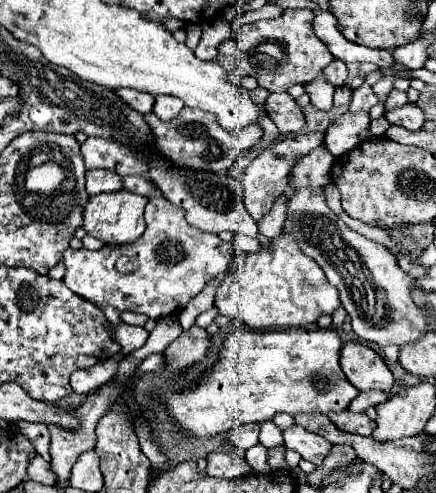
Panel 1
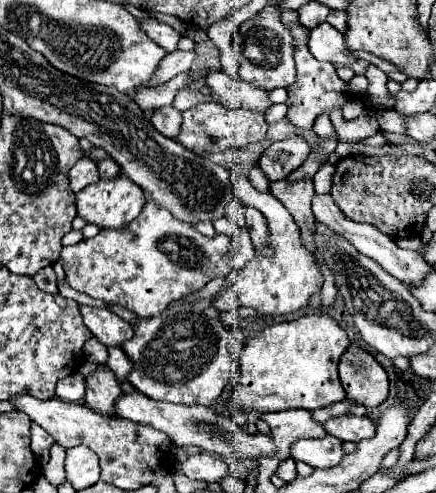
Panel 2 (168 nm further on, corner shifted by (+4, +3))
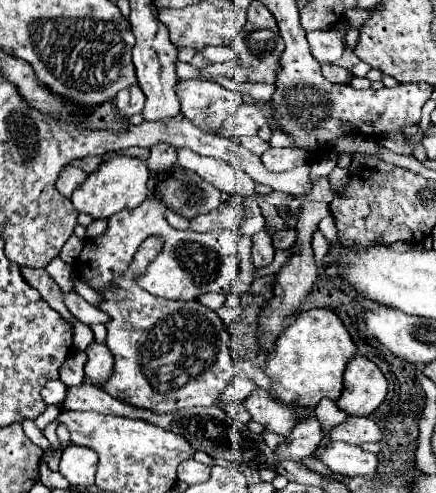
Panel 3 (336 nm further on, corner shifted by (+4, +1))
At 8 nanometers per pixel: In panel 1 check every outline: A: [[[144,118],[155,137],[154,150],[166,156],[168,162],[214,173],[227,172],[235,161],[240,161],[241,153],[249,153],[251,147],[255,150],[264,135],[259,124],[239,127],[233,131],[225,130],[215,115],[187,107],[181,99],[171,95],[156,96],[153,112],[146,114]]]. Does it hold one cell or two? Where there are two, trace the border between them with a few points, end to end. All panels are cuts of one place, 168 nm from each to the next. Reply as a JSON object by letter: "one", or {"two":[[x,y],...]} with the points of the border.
{"A":{"two":[[185,105],[169,121],[161,121],[152,113]]}}

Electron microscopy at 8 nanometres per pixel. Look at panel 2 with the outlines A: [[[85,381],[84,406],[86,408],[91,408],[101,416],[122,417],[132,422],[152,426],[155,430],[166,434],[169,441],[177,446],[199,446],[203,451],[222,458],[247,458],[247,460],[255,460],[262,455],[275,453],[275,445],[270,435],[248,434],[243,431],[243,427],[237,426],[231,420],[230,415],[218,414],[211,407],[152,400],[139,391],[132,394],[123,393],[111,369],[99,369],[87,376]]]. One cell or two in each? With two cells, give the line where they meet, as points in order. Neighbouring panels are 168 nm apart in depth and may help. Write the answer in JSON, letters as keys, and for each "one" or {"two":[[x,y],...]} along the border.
{"A":{"two":[[124,393],[114,403],[114,409],[118,416]]}}

